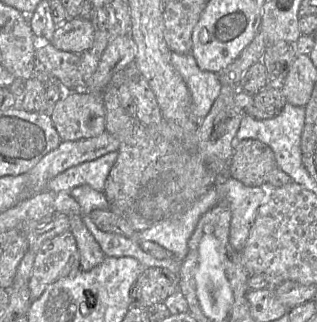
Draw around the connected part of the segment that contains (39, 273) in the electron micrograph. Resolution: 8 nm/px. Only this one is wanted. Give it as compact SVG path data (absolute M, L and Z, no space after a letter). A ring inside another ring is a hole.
M68 230L45 240L36 252L28 287L31 302L47 286L80 270L79 253L73 234Z

